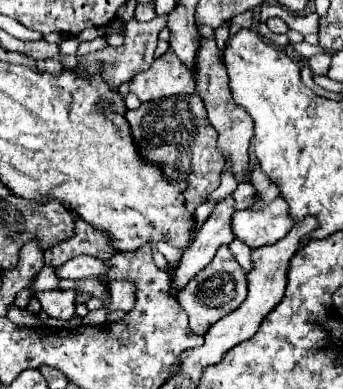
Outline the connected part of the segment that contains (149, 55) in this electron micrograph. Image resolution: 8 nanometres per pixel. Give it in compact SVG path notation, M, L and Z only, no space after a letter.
M156 16L152 22L138 22L138 20L130 20L126 24L126 38L124 44L118 48L104 48L98 50L94 54L88 56L80 56L76 72L84 74L84 76L92 76L98 68L102 68L102 76L104 82L110 84L110 88L118 88L122 82L132 80L132 76L136 76L138 72L144 72L150 68L150 64L154 62L154 50L156 50L156 42L158 42L158 32L166 26L166 16Z

